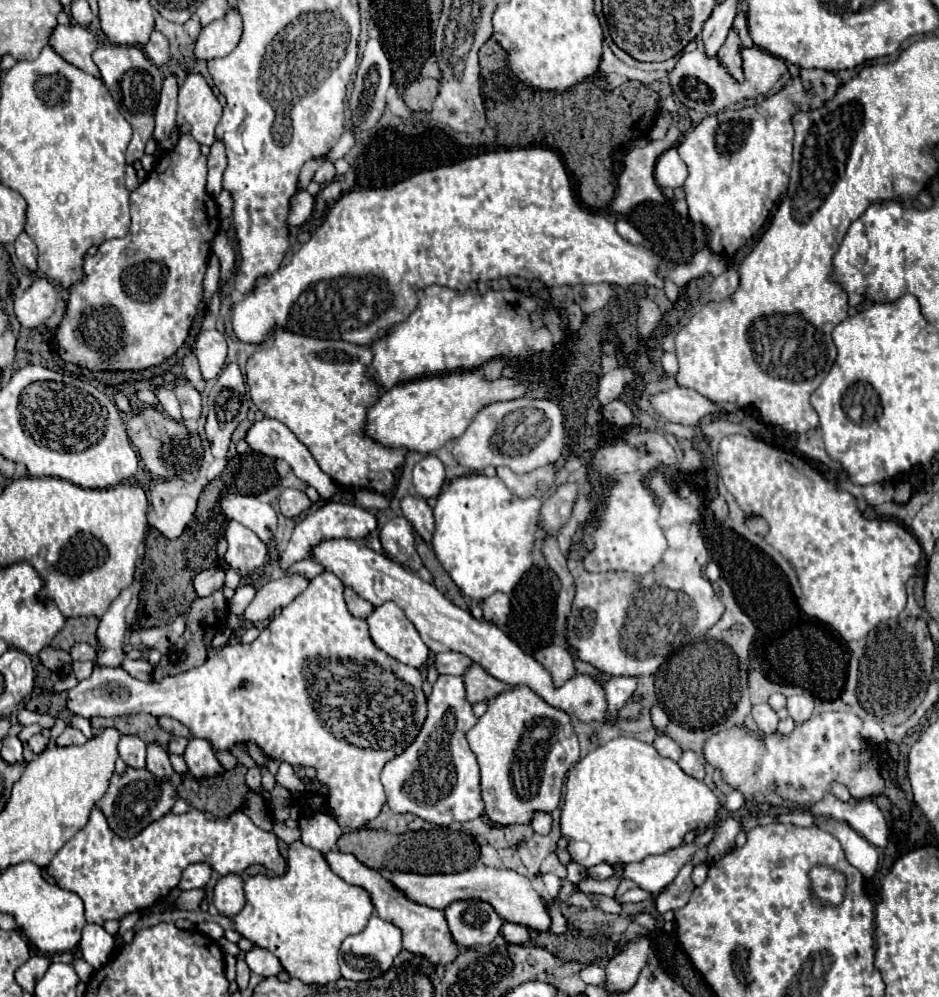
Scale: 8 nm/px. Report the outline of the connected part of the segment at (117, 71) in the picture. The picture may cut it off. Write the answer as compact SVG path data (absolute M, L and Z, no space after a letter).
M102 45L92 53L94 63L98 65L102 73L102 81L108 87L110 95L114 97L114 103L118 105L120 113L126 117L126 121L134 129L134 137L126 149L126 161L134 163L144 157L144 145L148 139L153 138L154 111L162 89L162 73L160 69L142 53L140 47L134 45Z

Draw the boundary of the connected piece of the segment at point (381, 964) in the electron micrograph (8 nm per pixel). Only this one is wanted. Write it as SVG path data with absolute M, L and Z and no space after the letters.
M372 915L362 933L350 935L342 943L342 951L338 955L342 977L350 979L350 981L366 981L372 977L380 977L386 969L392 967L392 963L400 951L402 951L400 929L388 921L382 921L378 915Z

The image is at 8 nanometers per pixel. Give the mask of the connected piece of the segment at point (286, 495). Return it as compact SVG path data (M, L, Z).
M284 489L280 495L280 511L284 517L298 517L312 507L308 495L300 489Z

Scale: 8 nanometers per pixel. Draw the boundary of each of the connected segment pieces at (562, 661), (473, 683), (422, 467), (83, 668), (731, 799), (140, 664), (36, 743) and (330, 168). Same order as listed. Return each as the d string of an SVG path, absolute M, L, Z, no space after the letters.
M550 645L550 647L536 651L534 659L538 663L542 663L544 669L550 673L554 687L562 687L568 679L572 679L576 675L572 655L560 645Z
M474 663L468 673L464 675L466 681L466 697L470 703L478 703L478 701L490 701L496 695L500 695L502 691L508 691L512 685L502 683L498 679L494 679L492 675L488 675L484 671L484 667L480 667L478 663Z
M426 455L416 467L414 467L414 487L416 493L424 499L436 497L440 493L440 487L446 479L444 465L438 457Z
M78 661L73 662L71 666L71 674L78 680L81 681L90 677L94 669L94 664L91 661Z
M734 789L734 791L726 797L726 805L724 805L724 807L726 807L728 811L738 811L742 805L744 805L744 795Z
M126 657L121 667L134 678L142 681L151 680L153 667L145 659L130 660Z
M38 733L28 741L28 747L32 749L32 753L42 753L46 749L46 745L49 742L49 736L42 733Z
M324 161L324 165L316 171L314 175L314 181L320 183L320 185L326 185L330 181L336 179L336 169L334 169L334 163L332 161Z

